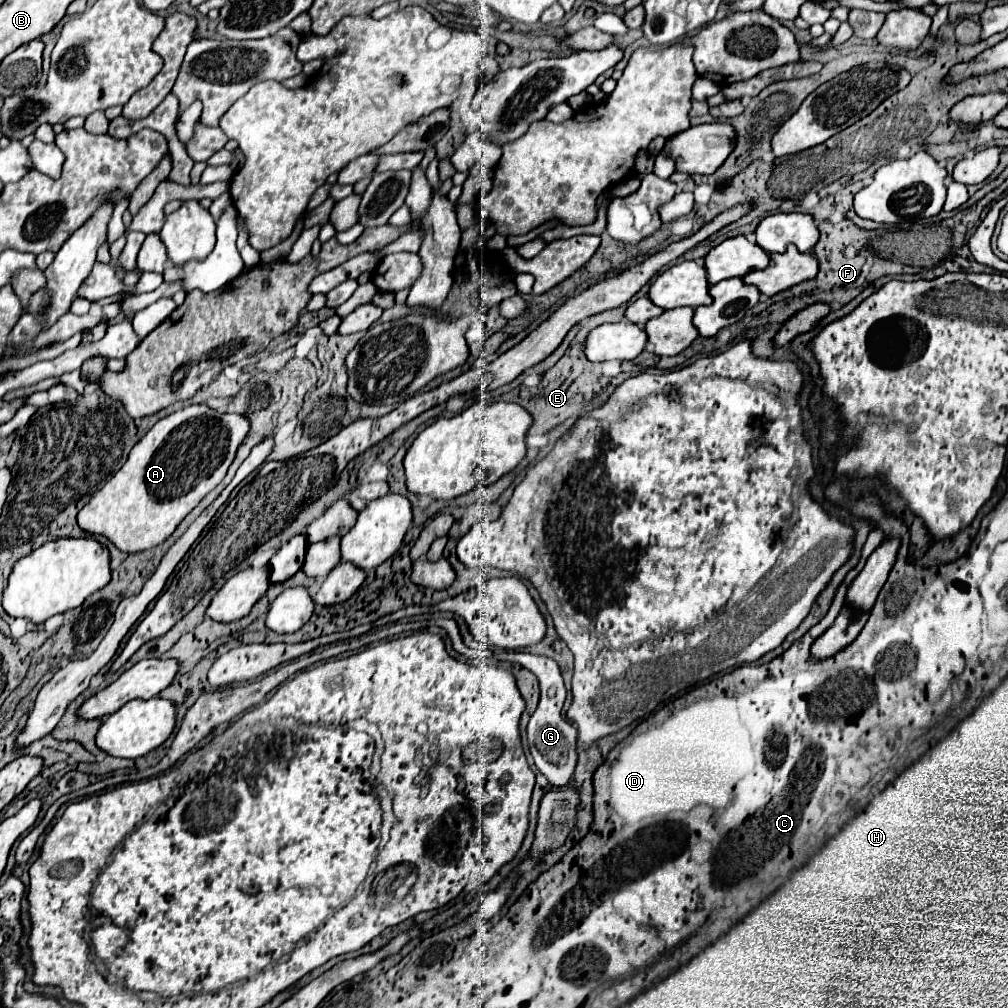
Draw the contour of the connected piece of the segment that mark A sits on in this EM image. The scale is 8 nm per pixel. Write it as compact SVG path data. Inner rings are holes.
M191 405L157 421L147 435L131 449L125 465L89 499L79 511L77 523L85 533L107 537L123 553L139 553L163 543L191 509L225 477L235 451L247 435L249 421L241 415L223 417L207 405Z

